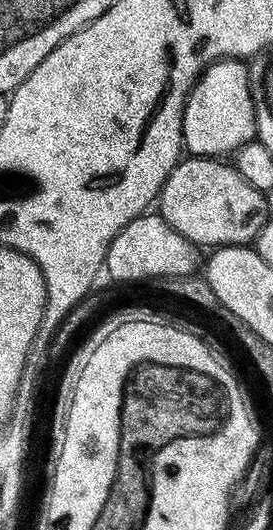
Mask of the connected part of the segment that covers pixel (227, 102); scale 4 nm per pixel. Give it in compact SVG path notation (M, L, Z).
M225 58L204 69L188 93L188 103L184 105L182 132L184 133L183 149L197 158L220 158L239 151L241 146L253 141L257 135L255 104L251 99L251 85L248 83L249 67L243 61Z

